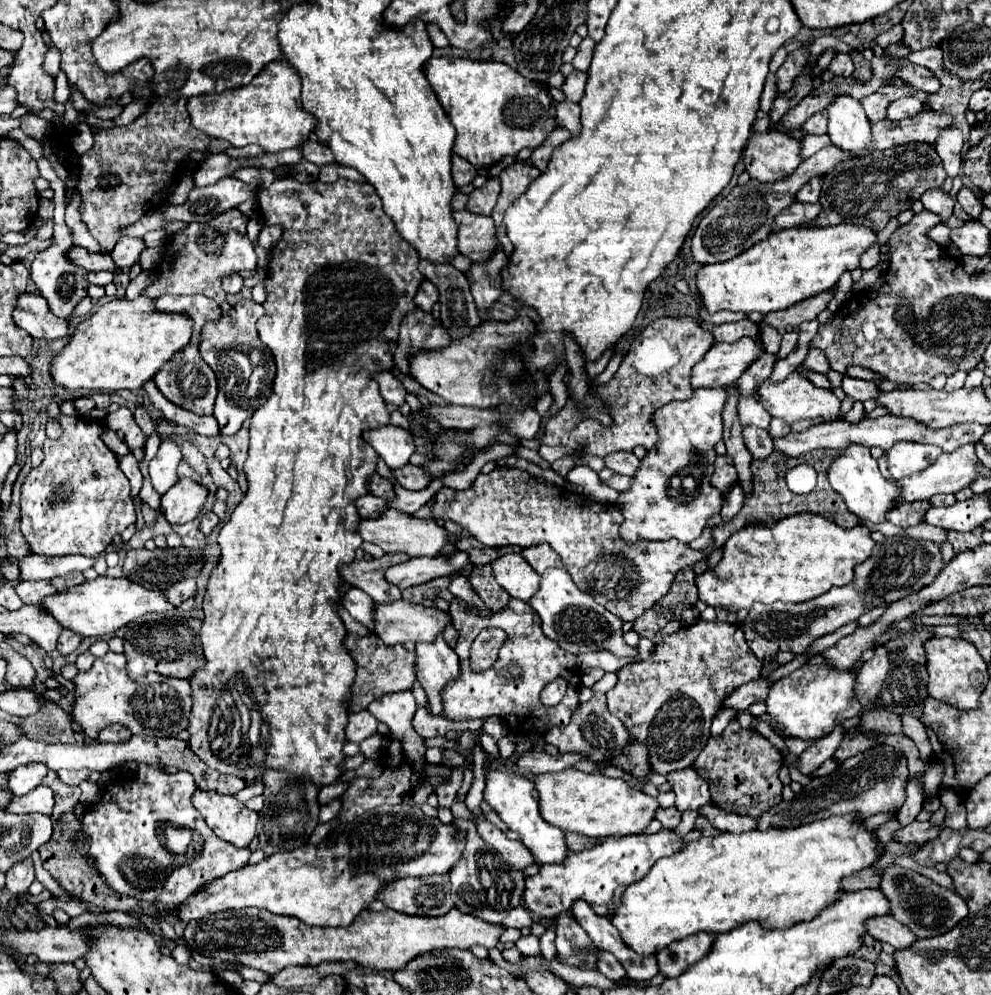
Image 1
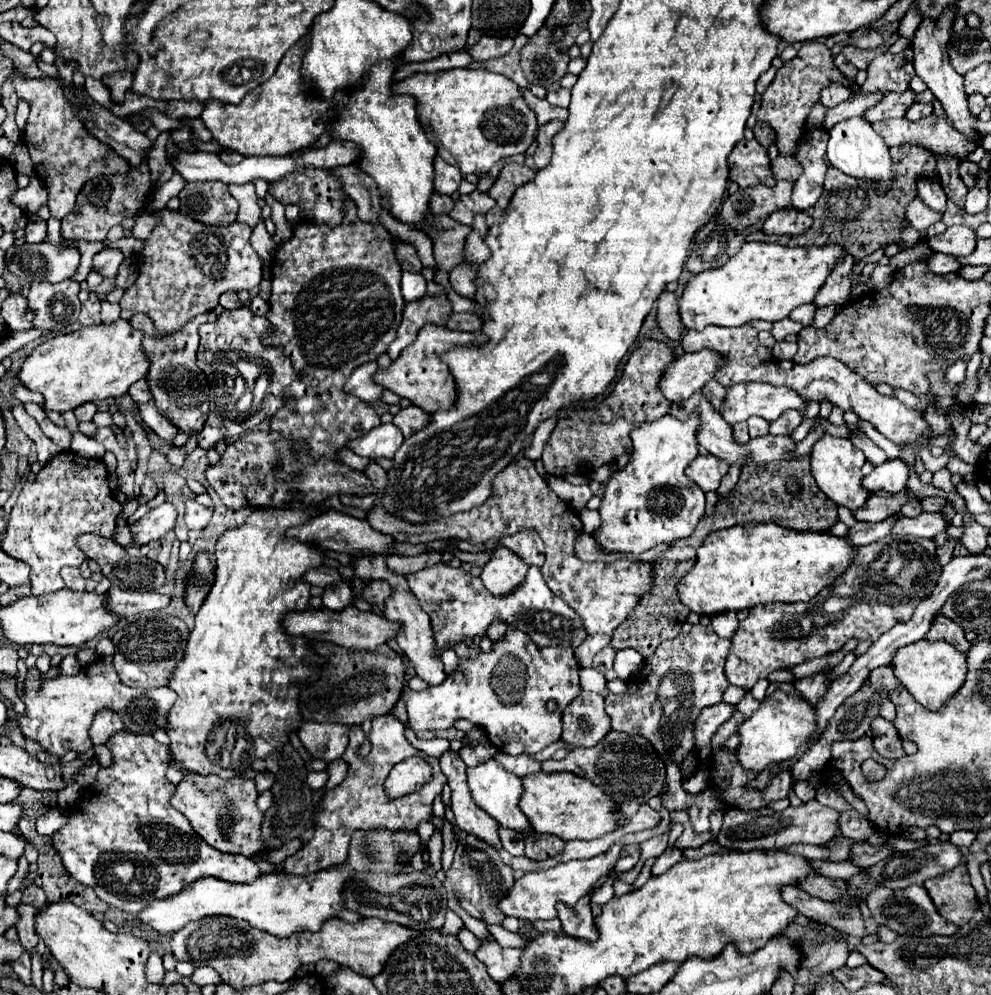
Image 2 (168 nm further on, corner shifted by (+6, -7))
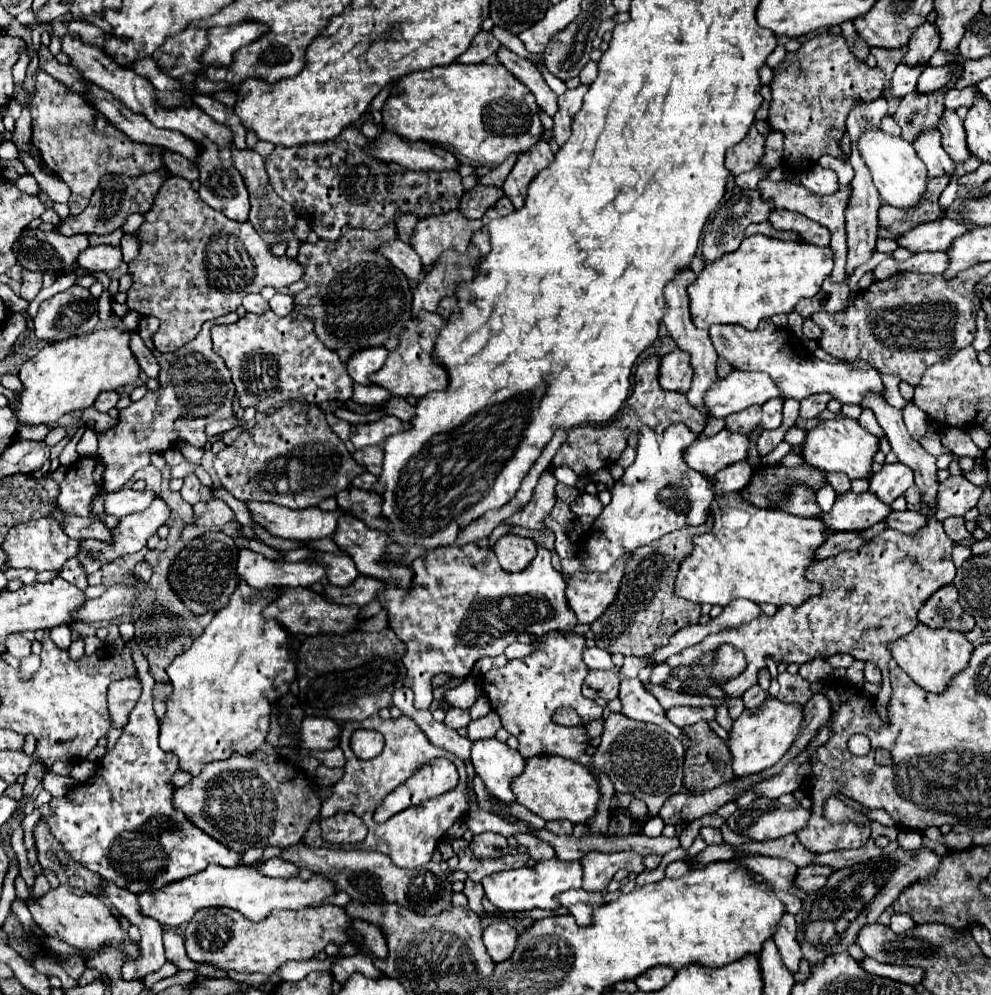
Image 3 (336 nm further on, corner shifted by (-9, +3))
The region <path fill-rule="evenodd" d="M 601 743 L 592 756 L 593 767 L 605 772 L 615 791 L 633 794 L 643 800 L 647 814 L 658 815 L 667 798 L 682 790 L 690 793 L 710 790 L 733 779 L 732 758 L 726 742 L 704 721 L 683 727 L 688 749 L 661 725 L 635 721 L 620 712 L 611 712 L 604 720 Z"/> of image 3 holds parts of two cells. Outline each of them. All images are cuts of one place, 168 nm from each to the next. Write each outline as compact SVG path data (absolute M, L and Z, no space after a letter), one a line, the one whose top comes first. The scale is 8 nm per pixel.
M611 712L604 720L601 743L592 756L593 767L605 772L615 791L633 794L643 800L647 814L658 815L667 798L683 790L683 766L686 748L683 742L666 732L661 725L635 721L620 712Z
M704 721L696 722L696 724L690 724L689 726L685 726L682 728L685 740L688 741L688 749L684 754L684 766L683 766L683 781L682 786L683 790L686 790L690 793L694 792L704 792L706 790L710 790L724 782L728 782L728 780L733 779L734 773L732 769L732 758L731 754L727 748L726 742L717 736L715 731L709 727L709 724Z

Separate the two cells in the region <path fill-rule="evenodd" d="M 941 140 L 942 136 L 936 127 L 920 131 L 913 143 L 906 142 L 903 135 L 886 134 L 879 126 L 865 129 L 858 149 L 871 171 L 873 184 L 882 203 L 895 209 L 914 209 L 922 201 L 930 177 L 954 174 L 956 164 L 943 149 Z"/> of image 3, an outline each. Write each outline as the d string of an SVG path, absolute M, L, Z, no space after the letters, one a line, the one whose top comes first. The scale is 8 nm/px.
M882 128L865 129L858 143L861 158L871 171L871 177L882 203L895 209L914 209L927 190L928 170L917 155L912 143L906 142L903 135L886 134Z
M930 127L930 129L920 131L912 143L917 155L928 170L928 177L938 177L945 173L954 174L956 164L943 149L941 140L939 129Z

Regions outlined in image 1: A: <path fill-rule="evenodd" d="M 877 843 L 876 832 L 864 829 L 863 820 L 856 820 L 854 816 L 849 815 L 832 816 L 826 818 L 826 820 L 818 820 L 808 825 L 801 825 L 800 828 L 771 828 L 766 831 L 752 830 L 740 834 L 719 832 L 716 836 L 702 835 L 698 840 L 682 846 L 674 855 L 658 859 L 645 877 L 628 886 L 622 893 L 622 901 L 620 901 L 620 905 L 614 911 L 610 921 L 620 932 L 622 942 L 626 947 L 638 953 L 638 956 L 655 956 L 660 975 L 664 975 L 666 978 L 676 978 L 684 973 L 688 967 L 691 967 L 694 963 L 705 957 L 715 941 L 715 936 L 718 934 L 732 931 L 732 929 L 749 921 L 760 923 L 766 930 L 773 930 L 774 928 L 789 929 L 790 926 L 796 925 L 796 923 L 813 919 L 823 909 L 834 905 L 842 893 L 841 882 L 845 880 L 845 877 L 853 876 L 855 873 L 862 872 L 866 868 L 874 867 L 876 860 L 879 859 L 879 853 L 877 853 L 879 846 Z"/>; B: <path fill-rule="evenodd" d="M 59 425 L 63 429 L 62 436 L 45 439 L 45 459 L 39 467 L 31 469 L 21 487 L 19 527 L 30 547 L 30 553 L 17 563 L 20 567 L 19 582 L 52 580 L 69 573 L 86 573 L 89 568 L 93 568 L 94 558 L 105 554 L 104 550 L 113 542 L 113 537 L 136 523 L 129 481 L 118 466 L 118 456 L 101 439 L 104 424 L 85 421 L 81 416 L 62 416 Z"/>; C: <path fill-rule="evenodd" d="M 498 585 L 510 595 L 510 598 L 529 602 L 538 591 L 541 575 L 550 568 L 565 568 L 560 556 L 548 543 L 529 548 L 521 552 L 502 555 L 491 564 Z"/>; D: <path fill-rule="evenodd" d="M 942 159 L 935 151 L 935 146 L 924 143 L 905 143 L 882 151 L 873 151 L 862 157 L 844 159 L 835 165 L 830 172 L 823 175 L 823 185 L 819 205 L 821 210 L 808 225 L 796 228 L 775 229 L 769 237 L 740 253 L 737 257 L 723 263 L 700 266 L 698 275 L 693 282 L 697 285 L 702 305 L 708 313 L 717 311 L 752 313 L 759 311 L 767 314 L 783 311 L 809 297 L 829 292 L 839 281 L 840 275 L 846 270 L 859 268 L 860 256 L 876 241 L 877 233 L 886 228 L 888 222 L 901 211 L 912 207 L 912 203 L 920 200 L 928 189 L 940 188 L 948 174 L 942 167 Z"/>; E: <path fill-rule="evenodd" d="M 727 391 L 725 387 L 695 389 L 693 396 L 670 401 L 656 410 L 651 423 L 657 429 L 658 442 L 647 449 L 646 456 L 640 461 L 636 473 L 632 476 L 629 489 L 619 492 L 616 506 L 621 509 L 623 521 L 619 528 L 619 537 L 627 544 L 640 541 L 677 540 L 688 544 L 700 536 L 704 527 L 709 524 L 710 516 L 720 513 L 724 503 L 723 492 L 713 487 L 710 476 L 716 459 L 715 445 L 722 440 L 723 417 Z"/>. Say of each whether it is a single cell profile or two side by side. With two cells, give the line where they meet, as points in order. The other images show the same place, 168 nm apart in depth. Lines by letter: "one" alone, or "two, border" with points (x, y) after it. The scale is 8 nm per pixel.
A: two, border (714, 936), (701, 931), (680, 940), (673, 940), (655, 956)
B: two, border (30, 552), (33, 551), (50, 556), (82, 554), (93, 558)
C: two, border (521, 552), (521, 556), (540, 576)
D: two, border (808, 225), (821, 227), (840, 223), (863, 224), (876, 233)
E: one

